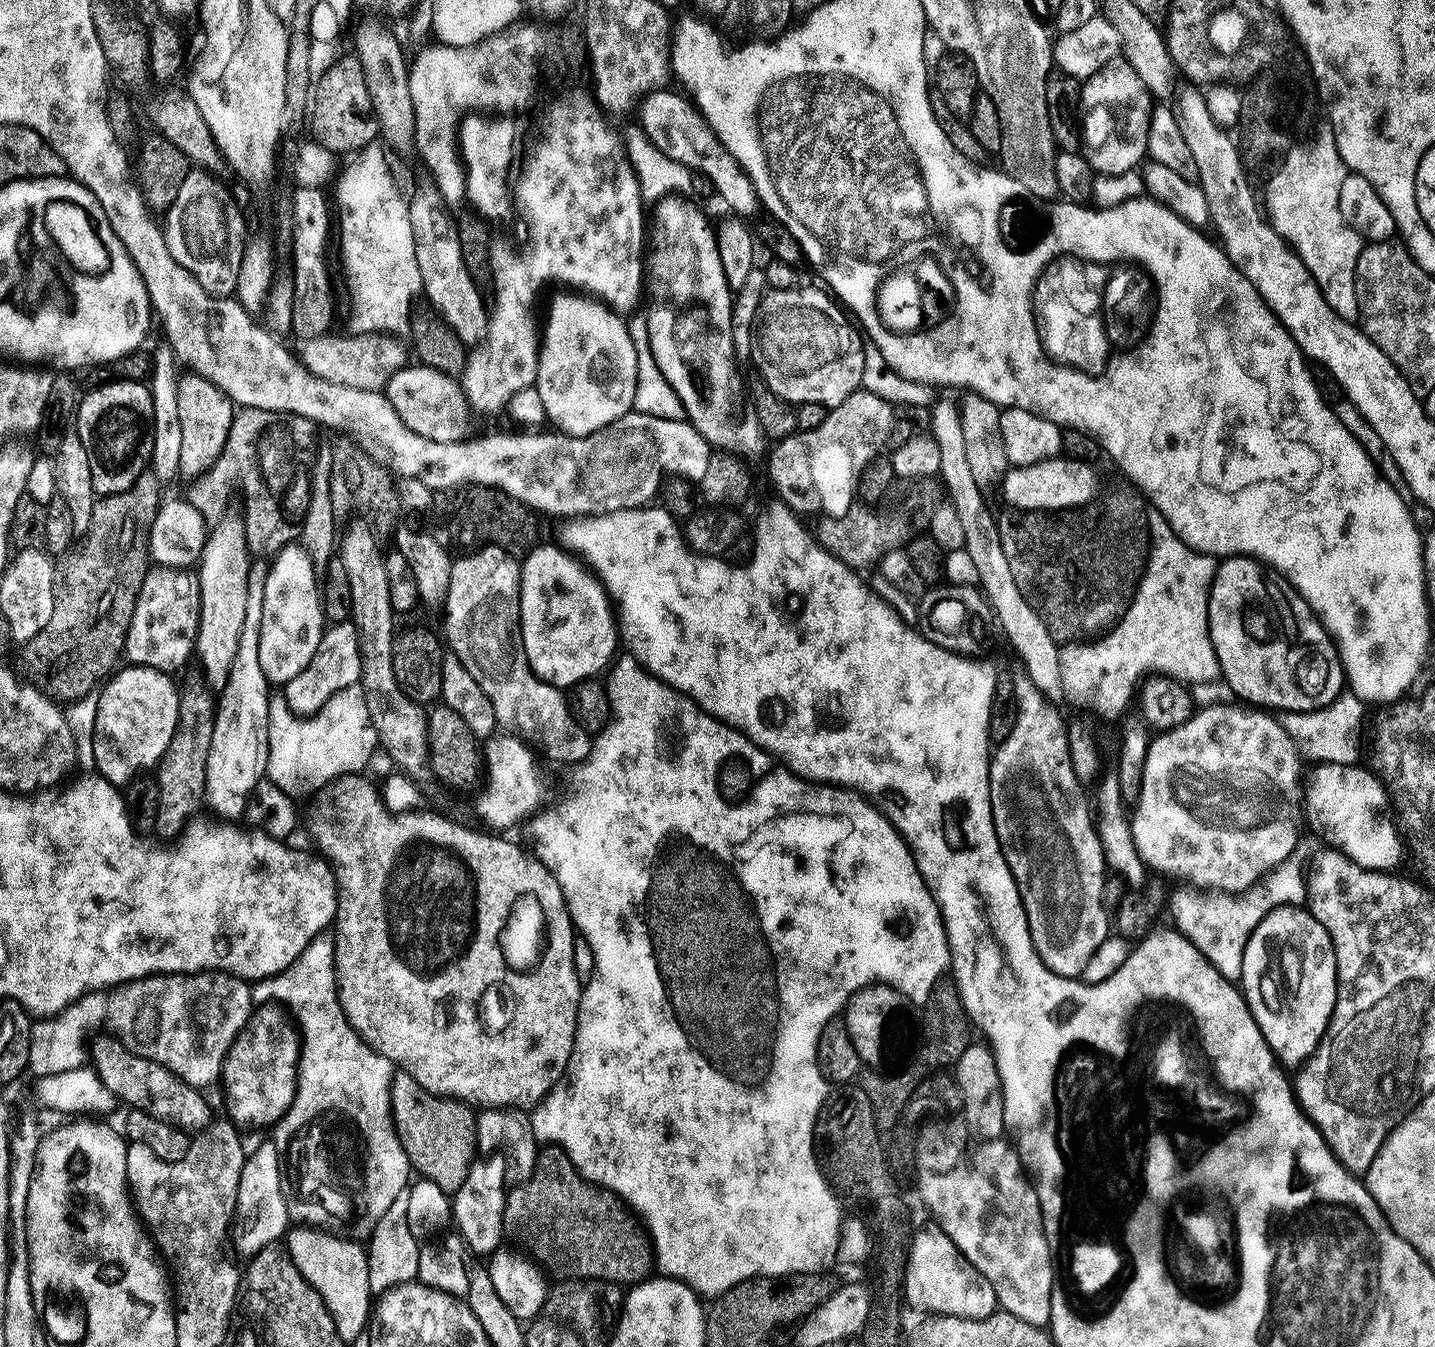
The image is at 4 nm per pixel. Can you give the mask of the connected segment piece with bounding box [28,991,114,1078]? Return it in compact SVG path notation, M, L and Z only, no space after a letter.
M107 991L94 992L93 995L96 1000L87 1000L84 996L81 1000L65 1008L59 1016L53 1016L52 1019L41 1019L39 1022L33 1023L32 1037L30 1038L30 1058L28 1059L31 1075L36 1075L36 1078L60 1076L85 1067L86 1041L103 1029L100 1027L105 1027L109 1023L104 1012L110 1016L114 1012L114 1004L108 997L111 995Z

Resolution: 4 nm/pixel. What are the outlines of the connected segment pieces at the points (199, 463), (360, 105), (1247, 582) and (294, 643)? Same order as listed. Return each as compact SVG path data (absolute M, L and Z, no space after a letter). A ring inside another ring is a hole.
M188 374L180 382L179 406L183 433L179 475L183 479L186 477L190 478L189 480L197 480L217 467L224 456L236 405L203 377Z
M355 63L352 64L340 64L330 69L321 78L320 89L317 87L314 92L314 108L316 104L316 108L320 112L316 112L312 116L314 134L312 136L315 142L333 157L350 156L349 158L352 158L357 154L363 154L373 147L382 136L380 120L376 117L364 70Z
M1233 556L1225 559L1216 569L1216 581L1212 583L1212 593L1208 603L1208 621L1210 622L1210 634L1214 642L1216 657L1220 663L1223 683L1232 687L1236 696L1241 696L1243 703L1255 706L1260 710L1271 710L1276 714L1318 712L1330 707L1339 699L1346 688L1346 677L1344 674L1344 663L1340 661L1340 649L1336 647L1336 641L1332 639L1331 632L1324 626L1324 621L1312 607L1302 599L1293 588L1289 580L1284 579L1279 572L1273 572L1267 564L1246 556Z
M307 551L284 552L265 582L265 608L261 622L261 664L272 686L288 686L307 672L324 642L324 604L320 601L320 584L316 581L313 557Z

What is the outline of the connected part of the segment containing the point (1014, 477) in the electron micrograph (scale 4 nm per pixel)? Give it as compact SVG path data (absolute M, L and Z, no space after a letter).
M1057 458L1028 468L1011 469L1001 484L1005 500L1014 508L1032 514L1058 514L1091 507L1100 490L1100 478L1088 464Z

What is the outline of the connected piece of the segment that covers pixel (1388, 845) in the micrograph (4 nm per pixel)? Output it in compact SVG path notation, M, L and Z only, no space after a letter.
M1325 766L1316 772L1316 782L1311 783L1308 794L1308 812L1310 820L1320 827L1324 840L1332 848L1337 848L1343 859L1351 860L1357 867L1365 872L1379 874L1379 872L1392 872L1404 860L1406 856L1406 840L1398 827L1397 821L1388 817L1390 812L1390 793L1384 787L1384 781L1376 775L1375 771L1355 767Z

